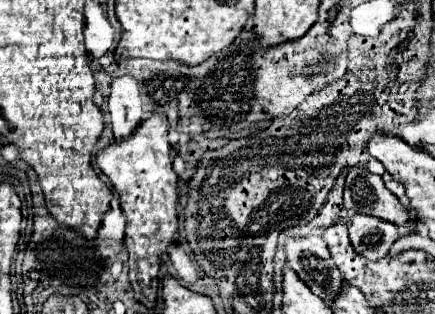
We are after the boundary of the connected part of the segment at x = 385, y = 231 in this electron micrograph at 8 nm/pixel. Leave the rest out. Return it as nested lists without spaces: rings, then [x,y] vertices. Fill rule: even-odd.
[[[358,213],[352,215],[348,231],[354,251],[370,261],[384,259],[394,241],[400,237],[396,225],[388,225],[388,221],[380,221],[376,217],[358,215]]]

